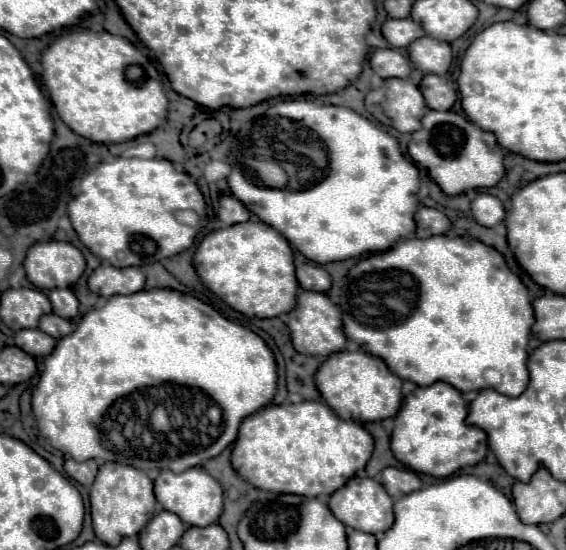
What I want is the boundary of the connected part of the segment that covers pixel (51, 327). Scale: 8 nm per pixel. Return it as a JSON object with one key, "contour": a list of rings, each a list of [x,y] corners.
{"contour":[[[50,313],[50,315],[44,315],[40,319],[40,331],[52,335],[54,339],[60,339],[60,337],[72,333],[72,321],[58,317],[56,313]]]}

